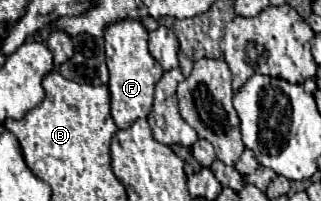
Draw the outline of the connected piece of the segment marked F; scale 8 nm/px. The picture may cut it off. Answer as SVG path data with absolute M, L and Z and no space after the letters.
M124 19L114 23L104 33L106 65L109 71L108 89L112 101L112 119L118 129L130 127L136 119L148 117L152 111L154 85L162 77L164 69L148 51L148 31L142 21Z

